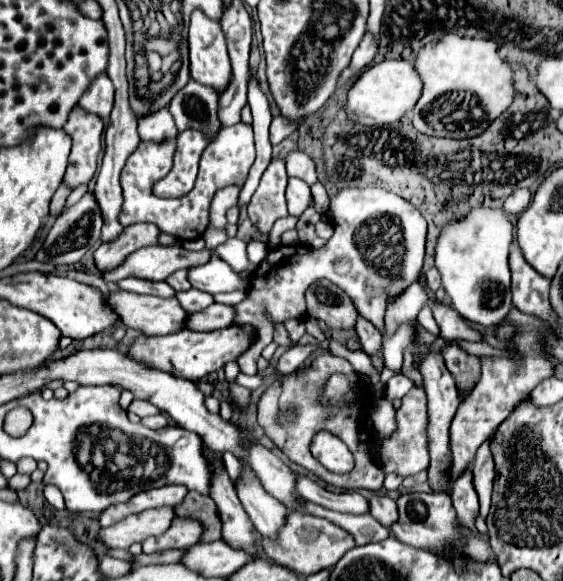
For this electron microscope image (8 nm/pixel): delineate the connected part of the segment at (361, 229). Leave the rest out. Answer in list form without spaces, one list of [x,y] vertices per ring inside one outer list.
[[[350,187],[330,199],[330,211],[334,213],[334,235],[328,245],[322,249],[308,249],[308,245],[280,245],[270,249],[254,273],[248,299],[236,305],[240,311],[236,325],[252,325],[258,334],[254,345],[238,359],[244,375],[258,373],[256,361],[264,347],[273,341],[274,325],[266,319],[266,313],[280,323],[292,317],[304,317],[304,291],[316,279],[326,277],[338,285],[380,331],[384,327],[388,297],[402,293],[418,279],[426,253],[426,219],[408,201],[376,187]]]

